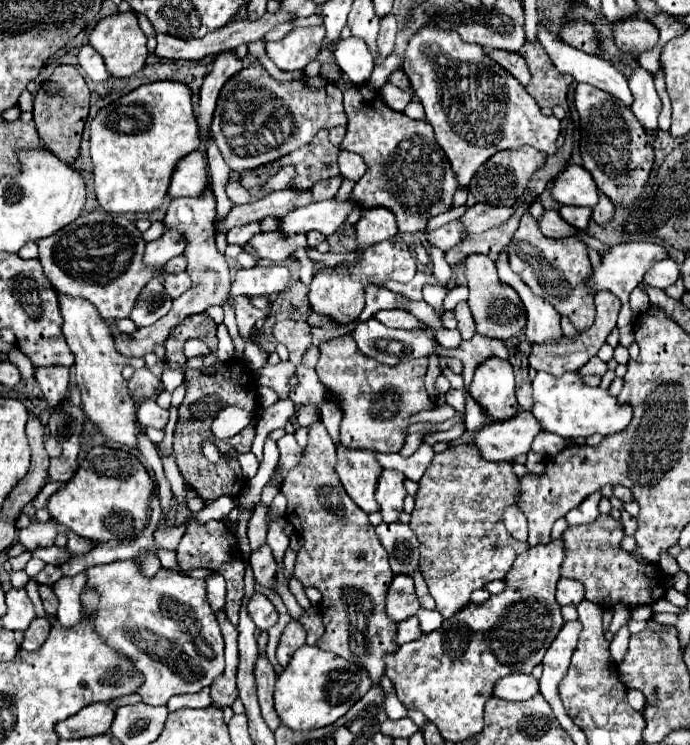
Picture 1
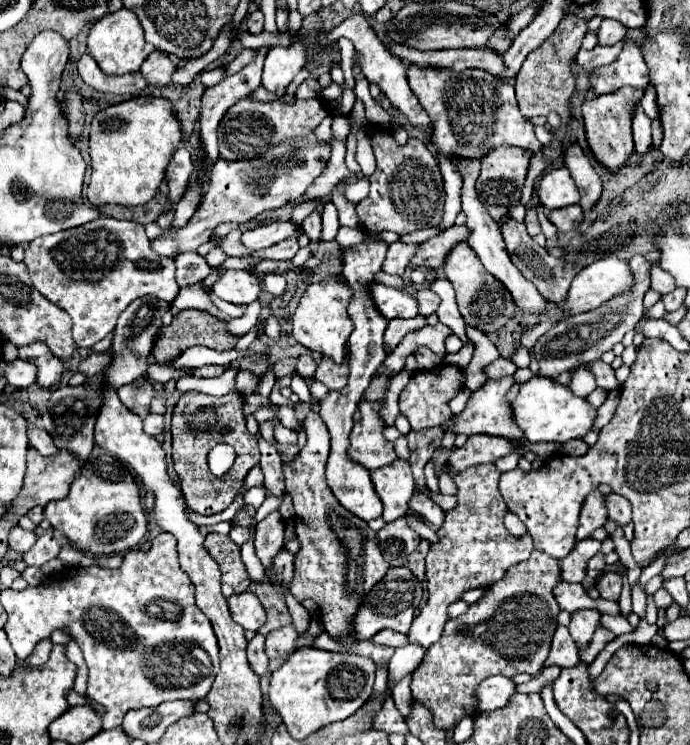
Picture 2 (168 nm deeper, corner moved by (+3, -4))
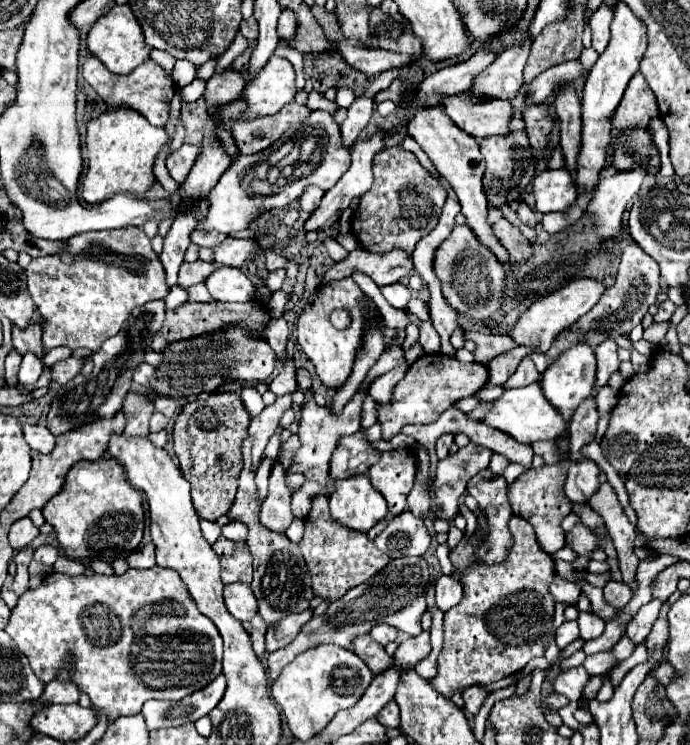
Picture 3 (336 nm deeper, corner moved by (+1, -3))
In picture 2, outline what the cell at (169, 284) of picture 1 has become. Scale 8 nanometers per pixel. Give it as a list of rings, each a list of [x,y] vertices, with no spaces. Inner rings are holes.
[[[100,217],[96,221],[90,221],[82,227],[60,231],[48,237],[38,237],[36,241],[28,243],[26,257],[24,257],[26,269],[30,273],[32,285],[54,305],[64,309],[72,321],[72,337],[78,347],[92,347],[100,339],[104,339],[108,333],[114,331],[118,315],[136,299],[136,297],[158,297],[166,303],[172,303],[180,291],[176,277],[174,277],[174,259],[172,257],[160,257],[152,251],[150,239],[146,237],[144,225],[136,221],[120,221],[112,217]]]

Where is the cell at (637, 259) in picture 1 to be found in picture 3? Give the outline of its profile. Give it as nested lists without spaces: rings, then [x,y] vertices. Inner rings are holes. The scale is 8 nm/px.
[[[580,278],[580,280],[572,280],[570,284],[554,290],[552,294],[548,294],[546,298],[538,300],[536,304],[532,304],[518,320],[516,328],[510,330],[510,336],[516,340],[516,344],[526,344],[530,348],[540,348],[542,352],[546,352],[552,344],[552,340],[558,336],[560,330],[568,328],[570,324],[574,324],[580,316],[584,316],[586,312],[590,312],[600,296],[606,292],[606,284],[602,280],[596,278]]]

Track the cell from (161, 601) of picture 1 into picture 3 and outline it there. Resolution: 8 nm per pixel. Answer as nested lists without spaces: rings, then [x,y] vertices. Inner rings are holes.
[[[162,566],[148,570],[132,568],[120,576],[48,574],[40,588],[26,590],[18,598],[6,632],[30,660],[34,674],[44,682],[54,680],[56,670],[70,662],[74,666],[74,672],[70,672],[72,682],[82,686],[110,720],[138,714],[142,704],[150,698],[182,700],[222,674],[222,638],[218,628],[196,608],[178,572]]]

